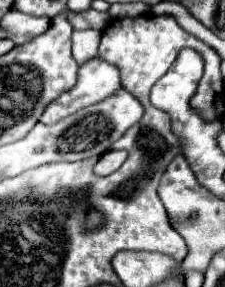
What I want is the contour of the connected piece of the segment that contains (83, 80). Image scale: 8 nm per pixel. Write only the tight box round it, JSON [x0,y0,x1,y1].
[40,57,122,125]

